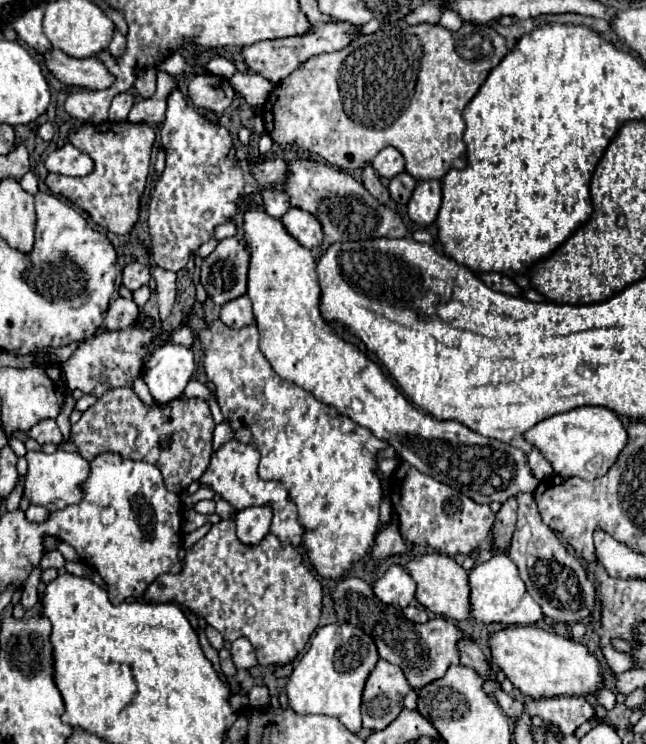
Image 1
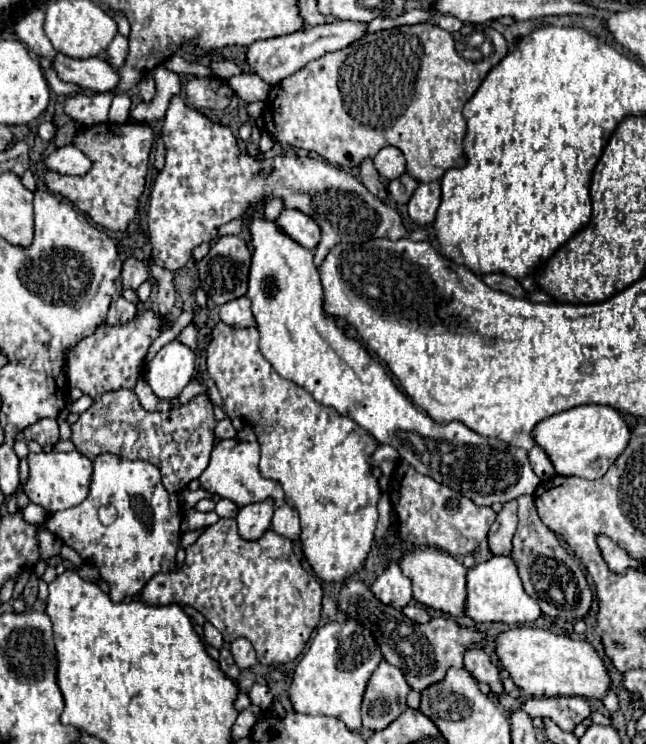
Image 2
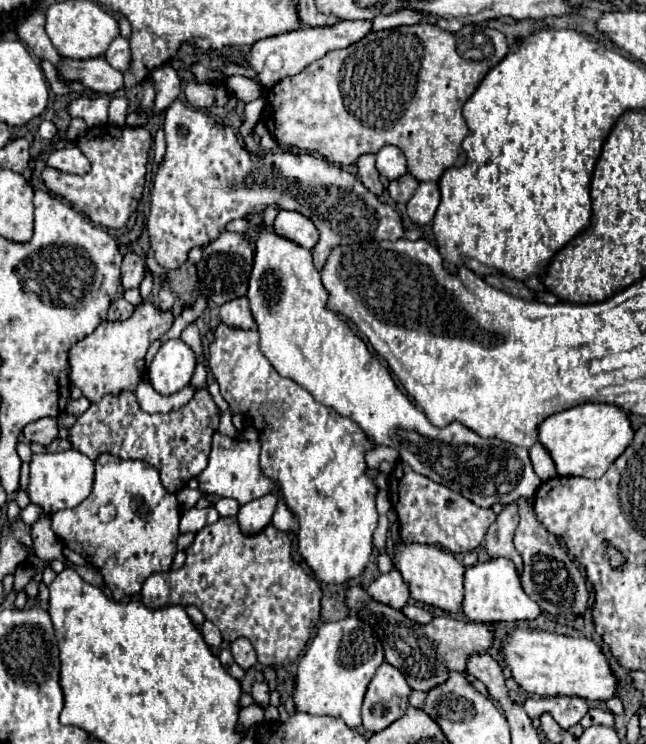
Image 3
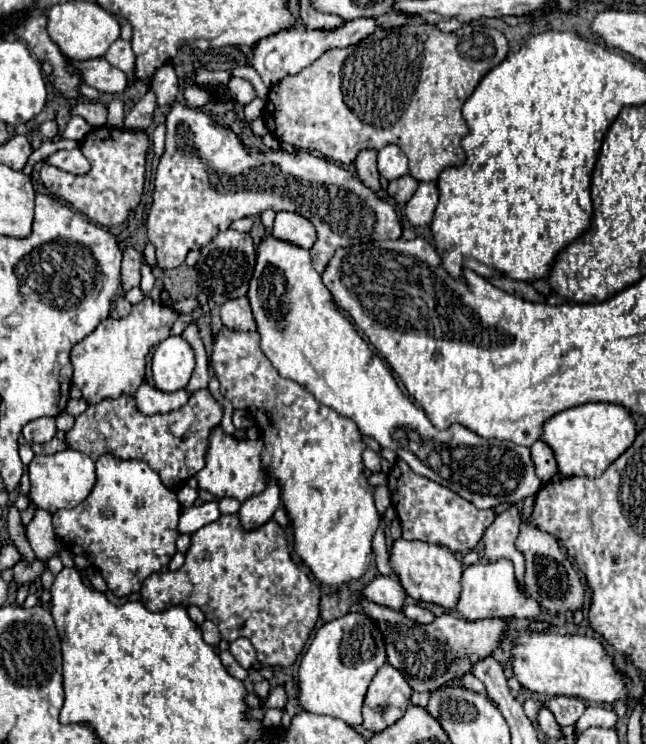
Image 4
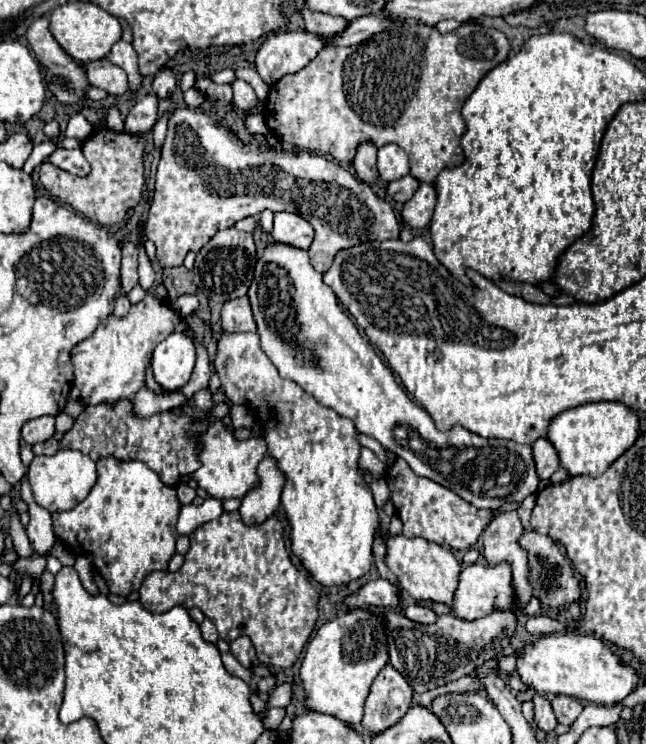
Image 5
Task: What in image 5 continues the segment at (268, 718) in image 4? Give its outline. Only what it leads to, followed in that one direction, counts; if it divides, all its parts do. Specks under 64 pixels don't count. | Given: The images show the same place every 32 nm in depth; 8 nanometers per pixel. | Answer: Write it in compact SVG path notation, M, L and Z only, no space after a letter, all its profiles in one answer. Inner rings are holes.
M270 708L270 710L266 712L266 716L264 716L262 722L264 722L266 728L278 728L280 722L282 722L282 718L284 718L284 714L286 714L284 708Z

